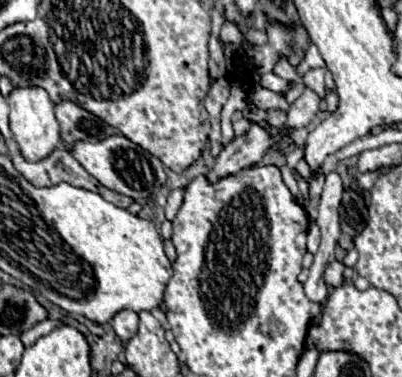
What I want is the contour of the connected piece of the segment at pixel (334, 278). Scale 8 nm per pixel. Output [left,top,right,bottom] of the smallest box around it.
[323,260,345,288]

